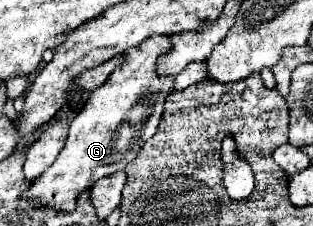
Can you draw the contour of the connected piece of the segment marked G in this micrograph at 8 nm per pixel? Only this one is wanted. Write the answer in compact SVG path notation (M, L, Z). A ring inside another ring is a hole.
M154 34L154 36L146 38L144 44L124 52L124 62L110 74L106 84L102 84L100 88L96 88L90 94L82 112L70 122L70 134L68 134L68 140L66 140L62 152L58 154L54 164L34 180L32 188L24 194L26 198L42 200L44 204L48 204L56 210L74 210L78 194L90 190L92 184L98 182L100 178L110 176L118 170L124 170L124 166L132 160L132 156L136 156L136 152L142 148L142 144L154 136L154 132L160 124L160 116L164 112L164 102L166 102L168 94L174 90L174 76L158 76L158 72L156 72L158 58L162 54L170 52L170 46L172 46L170 36Z

